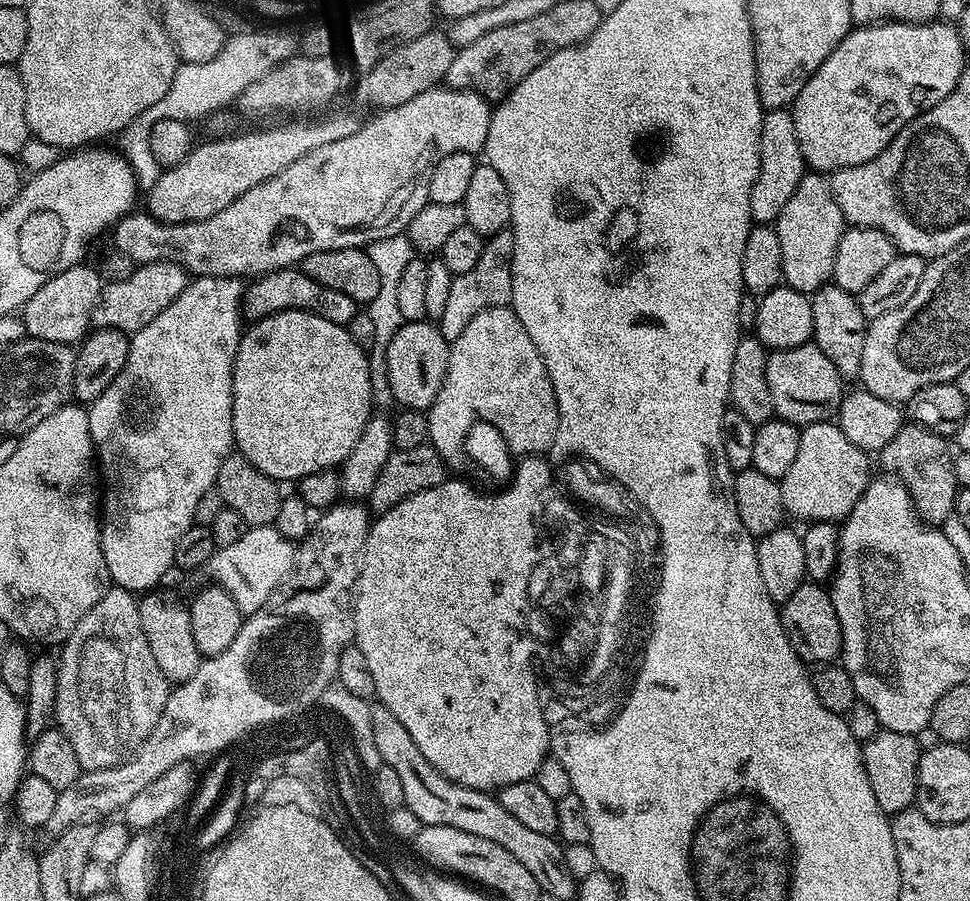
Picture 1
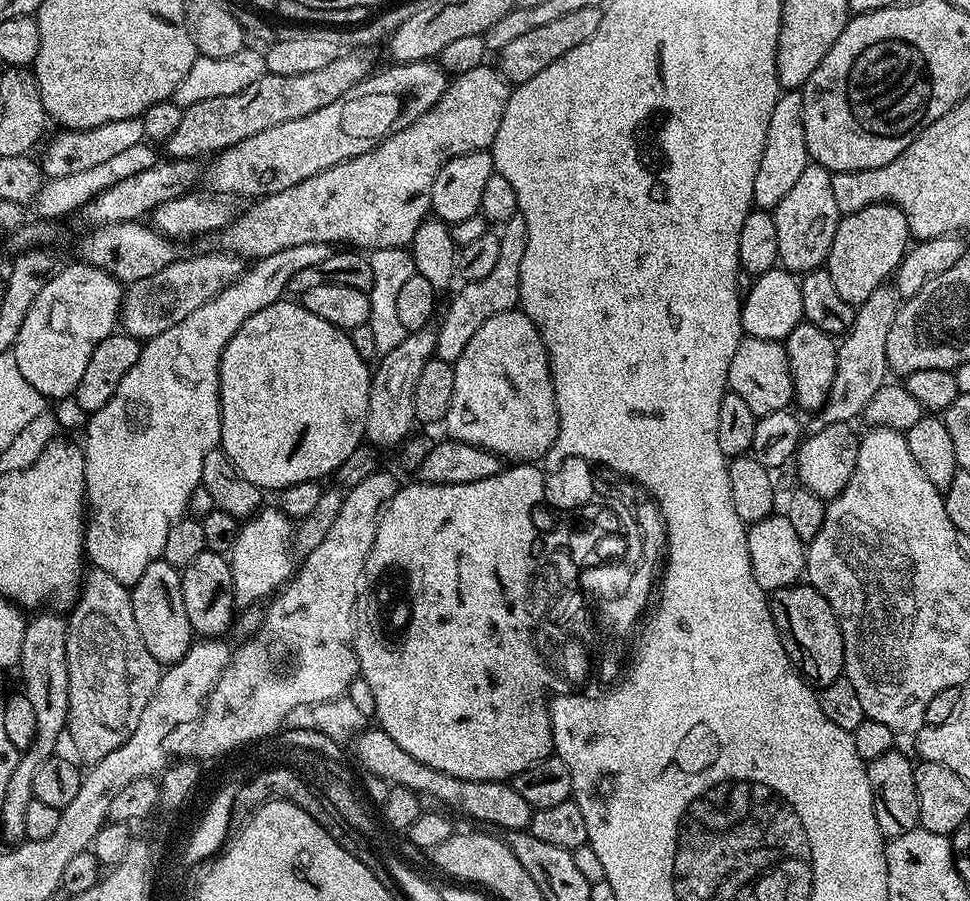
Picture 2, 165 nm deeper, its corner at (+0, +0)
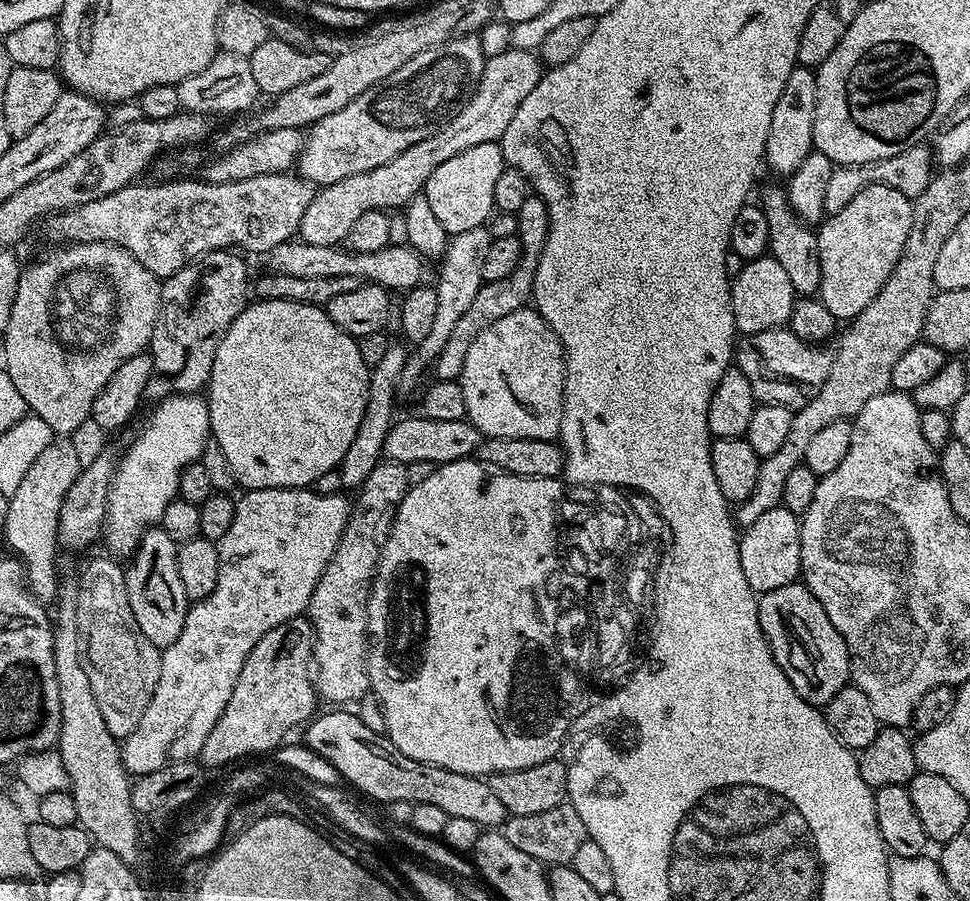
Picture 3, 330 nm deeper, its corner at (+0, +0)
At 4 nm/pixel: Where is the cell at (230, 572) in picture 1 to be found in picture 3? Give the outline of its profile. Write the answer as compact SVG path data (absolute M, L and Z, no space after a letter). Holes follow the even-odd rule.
M396 342L389 343L385 357L378 365L369 371L366 411L362 416L362 423L358 425L358 434L354 434L354 442L346 450L338 471L342 474L344 488L359 490L369 477L374 466L380 463L385 446L386 434L396 420L396 394L400 392L400 378L406 364L408 350L405 345Z

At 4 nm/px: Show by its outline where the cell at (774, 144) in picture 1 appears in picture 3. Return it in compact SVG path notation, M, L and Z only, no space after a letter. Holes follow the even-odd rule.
M797 66L786 78L782 94L778 94L778 106L774 106L774 118L770 118L770 134L766 138L764 164L772 167L781 178L792 175L798 166L802 166L806 154L814 149L814 106L818 102L818 82L816 73L811 68Z

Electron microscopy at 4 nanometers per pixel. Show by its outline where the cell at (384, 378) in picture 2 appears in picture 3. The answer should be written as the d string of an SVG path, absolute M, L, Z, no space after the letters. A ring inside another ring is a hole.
M475 227L473 230L464 230L458 235L449 237L444 255L441 256L438 264L440 265L438 278L434 281L434 287L438 294L434 327L429 331L429 335L420 344L415 345L407 355L403 374L400 378L400 386L403 391L412 389L426 368L429 369L435 363L443 346L449 342L455 323L462 318L463 314L466 314L467 309L474 302L475 295L478 294L478 290L483 284L482 267L492 242L491 232L488 231L487 227Z

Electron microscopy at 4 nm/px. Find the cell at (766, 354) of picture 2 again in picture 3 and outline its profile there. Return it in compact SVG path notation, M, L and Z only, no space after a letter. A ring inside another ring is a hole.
M771 328L744 336L734 349L734 364L746 374L750 382L750 390L754 390L757 401L760 404L777 404L790 409L805 408L809 400L813 400L822 390L822 382L826 382L826 374L830 374L833 353L827 352L827 347L807 344L798 334L794 334L791 328Z

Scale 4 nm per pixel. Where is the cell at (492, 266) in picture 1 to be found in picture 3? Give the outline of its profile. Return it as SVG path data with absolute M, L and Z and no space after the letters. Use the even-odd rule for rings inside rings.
M530 194L526 202L522 202L522 210L515 213L518 218L516 235L520 238L522 258L507 278L498 278L498 282L482 284L478 294L475 295L474 302L471 303L466 314L455 323L449 342L443 346L442 352L435 360L436 380L459 381L462 366L466 366L466 353L470 351L474 338L478 338L478 334L482 334L486 326L498 322L498 318L506 318L506 314L514 310L529 307L534 290L534 274L538 274L538 258L542 258L542 250L546 250L546 236L550 234L550 214L546 210L546 202L542 202L542 198L535 194Z

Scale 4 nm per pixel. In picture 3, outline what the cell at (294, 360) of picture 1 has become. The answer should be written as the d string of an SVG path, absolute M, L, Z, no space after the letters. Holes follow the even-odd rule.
M261 300L249 303L234 318L230 330L218 342L218 350L214 354L212 373L206 385L206 399L208 401L208 426L211 439L226 454L226 462L230 462L230 470L236 478L237 485L245 489L253 488L307 488L315 485L326 470L337 470L340 467L350 442L354 442L354 434L358 434L358 425L362 423L362 416L366 411L369 368L362 362L362 354L357 337L346 334L334 322L330 322L327 311L318 304L303 304L289 300Z

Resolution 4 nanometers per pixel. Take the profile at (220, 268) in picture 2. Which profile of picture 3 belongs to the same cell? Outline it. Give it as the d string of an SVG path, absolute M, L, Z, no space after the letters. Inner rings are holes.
M293 238L274 246L263 253L262 260L268 263L267 271L274 276L289 276L290 278L310 278L325 280L326 278L344 278L350 276L362 282L380 284L390 292L405 292L417 287L423 280L423 259L416 251L407 245L391 244L382 250L362 254L354 252L347 246L314 246L314 242L306 242Z

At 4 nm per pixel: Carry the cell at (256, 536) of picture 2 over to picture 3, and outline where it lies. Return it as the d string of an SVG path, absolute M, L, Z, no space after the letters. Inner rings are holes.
M311 487L253 488L245 491L243 494L245 495L244 497L239 497L239 499L236 500L234 523L230 525L230 530L226 530L226 534L218 542L220 550L218 554L218 586L214 586L214 590L209 596L195 601L195 603L189 607L188 613L186 614L186 626L182 626L182 634L178 634L178 638L169 648L161 651L158 686L154 686L154 694L150 698L150 706L146 706L146 710L142 713L142 718L138 722L138 726L134 726L134 730L130 735L123 737L120 753L122 754L124 769L128 772L129 777L137 778L147 776L159 768L180 766L183 765L185 761L199 757L206 738L210 738L210 730L214 730L214 722L218 722L222 710L226 710L226 702L230 702L230 690L234 690L234 682L238 682L238 674L242 674L242 666L246 662L250 650L254 650L254 646L258 646L262 634L274 630L274 626L282 626L282 622L293 620L294 617L304 616L305 613L307 613L308 603L314 594L314 586L318 586L318 578L322 578L326 566L334 558L336 548L340 545L340 539L348 525L350 500L349 497L347 500L347 495L344 494L339 496L326 494L323 496L322 494L318 494Z

